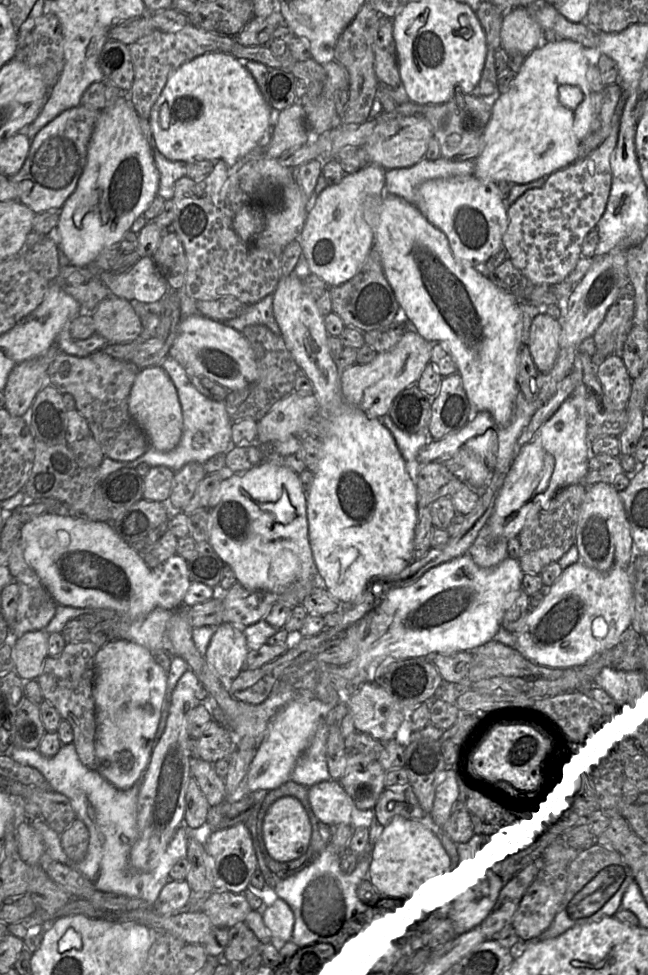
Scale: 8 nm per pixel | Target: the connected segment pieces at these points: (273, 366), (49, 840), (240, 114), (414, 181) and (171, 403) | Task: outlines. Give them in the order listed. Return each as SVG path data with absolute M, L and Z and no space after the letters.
M252 325L243 330L243 335L249 341L255 353L258 368L258 379L244 389L231 391L225 399L226 410L233 421L252 418L259 421L272 406L281 398L291 394L295 390L296 373L300 369L281 335L276 335L265 325Z
M73 743L63 744L53 757L43 756L38 749L13 748L10 756L21 765L36 768L54 792L69 798L80 819L90 834L85 858L72 863L63 850L61 835L55 832L44 820L27 821L42 836L45 854L53 860L72 865L89 879L97 890L114 894L138 893L147 898L156 897L158 891L170 882L173 867L187 856L188 828L181 826L171 839L165 853L153 869L136 870L130 863L130 851L138 836L138 794L143 777L128 790L120 790L110 784L96 769L86 767L79 759Z
M209 52L184 63L168 79L151 109L149 123L153 140L167 159L181 162L222 160L235 164L272 134L272 113L254 77L244 63L229 53Z
M441 156L436 160L426 157L404 168L385 172L385 193L418 205L418 188L428 180L474 175L475 160L452 160Z
M160 365L139 370L131 388L128 407L133 419L147 435L150 447L167 452L178 445L183 431L182 408L173 381Z

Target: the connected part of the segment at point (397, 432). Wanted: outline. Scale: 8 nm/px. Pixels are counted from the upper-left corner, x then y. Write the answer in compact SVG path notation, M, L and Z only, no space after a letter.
M388 414L381 418L381 422L393 435L396 444L405 459L408 472L416 483L420 470L418 453L421 448L428 444L426 433L408 433L400 429Z

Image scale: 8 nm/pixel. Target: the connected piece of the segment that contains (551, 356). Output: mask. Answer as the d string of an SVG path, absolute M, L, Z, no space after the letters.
M546 313L537 315L531 325L529 350L540 373L553 368L560 349L561 323Z

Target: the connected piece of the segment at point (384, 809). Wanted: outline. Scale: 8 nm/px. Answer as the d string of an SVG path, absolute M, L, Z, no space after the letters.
M410 785L405 789L386 788L374 807L374 819L383 827L396 817L421 821L425 815Z

